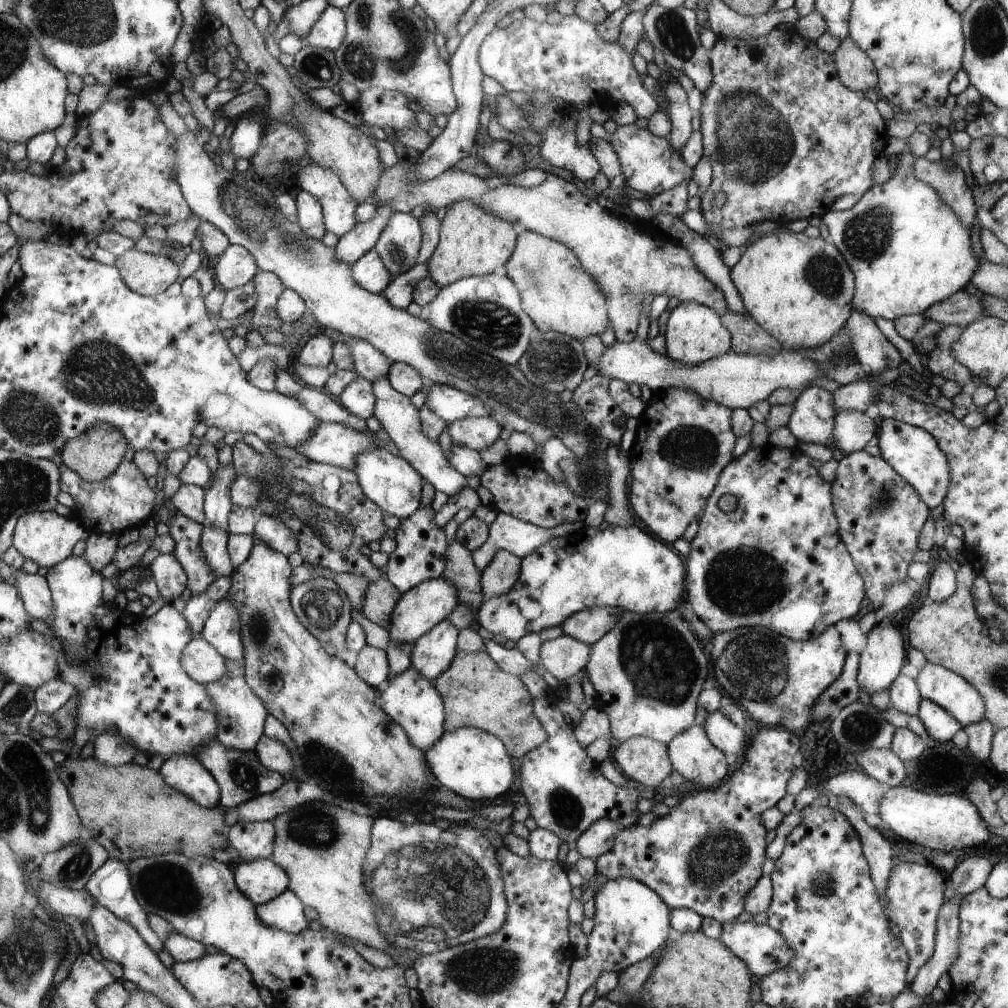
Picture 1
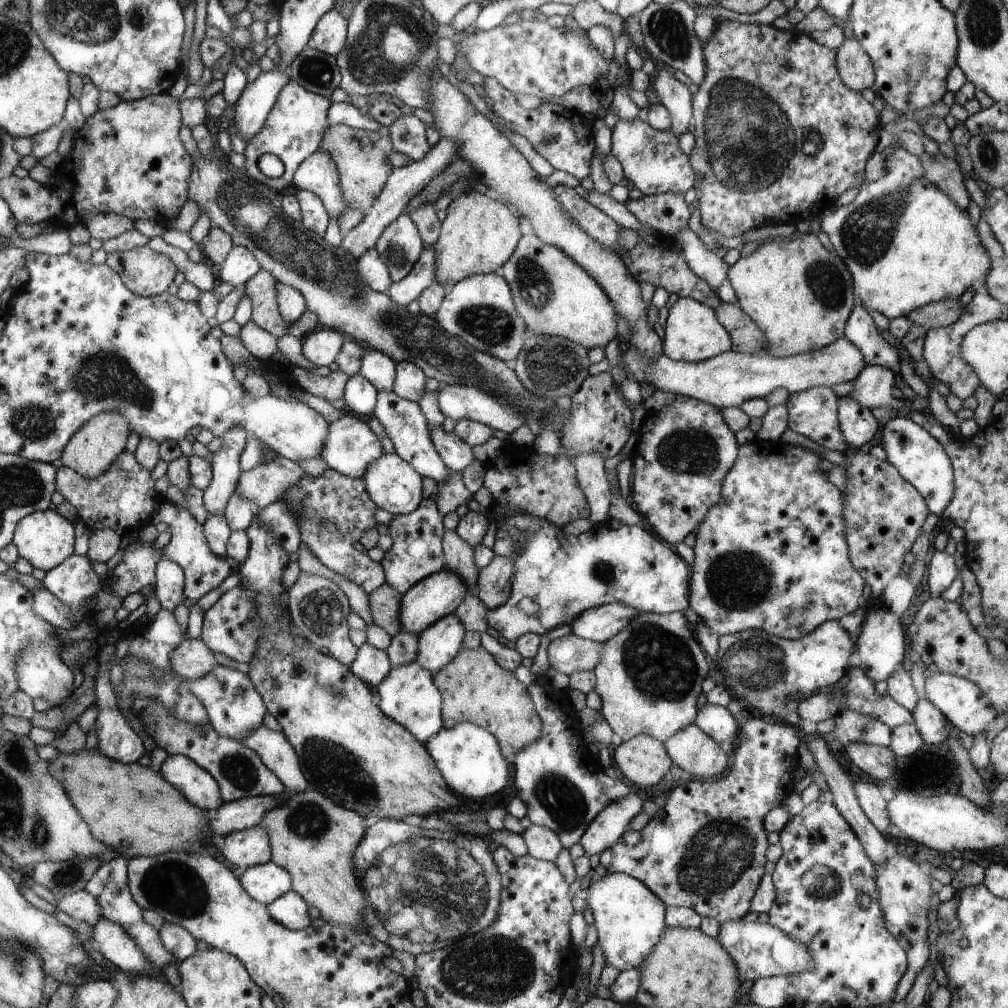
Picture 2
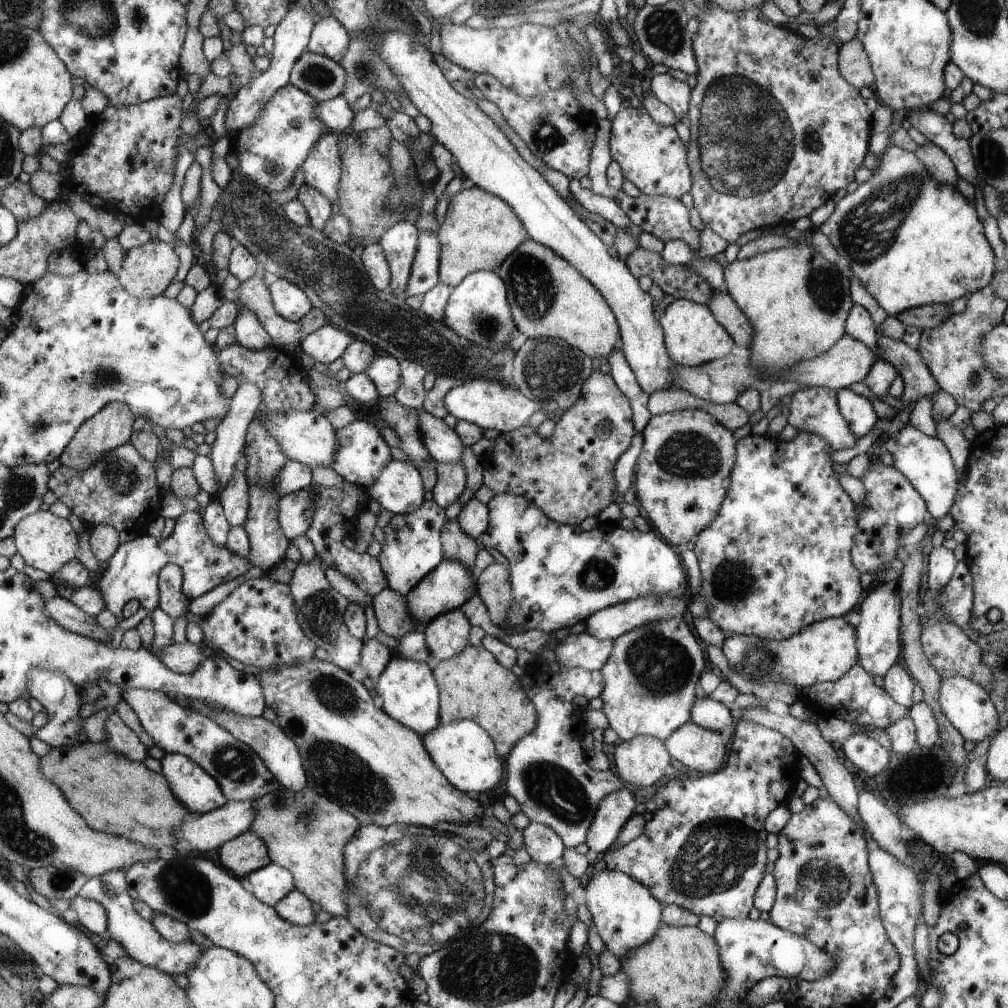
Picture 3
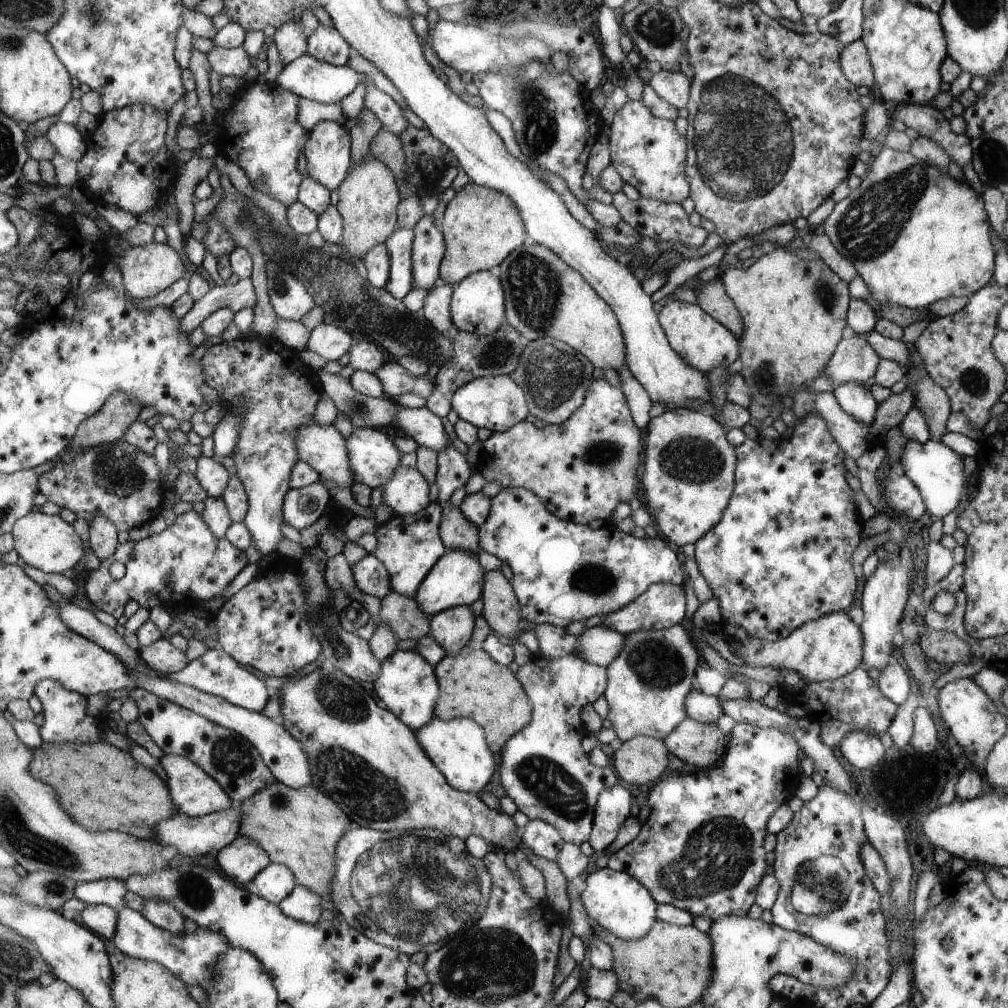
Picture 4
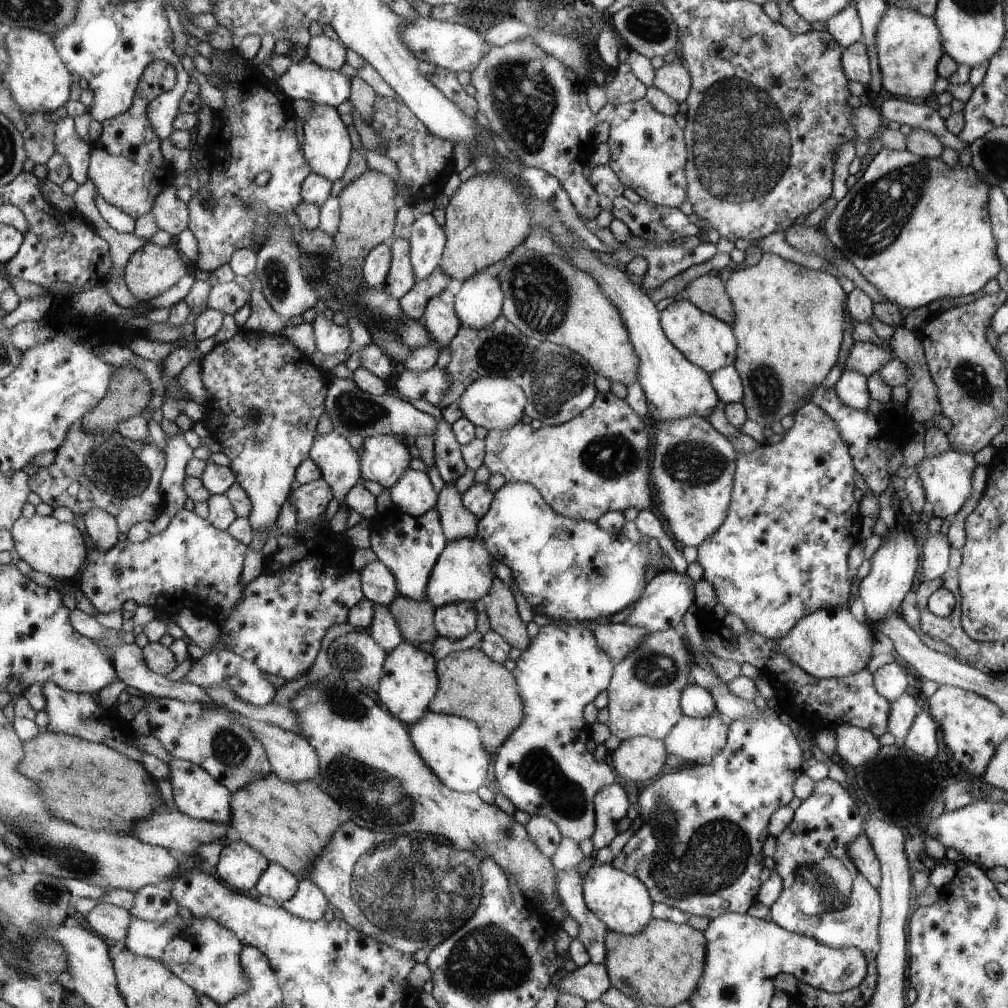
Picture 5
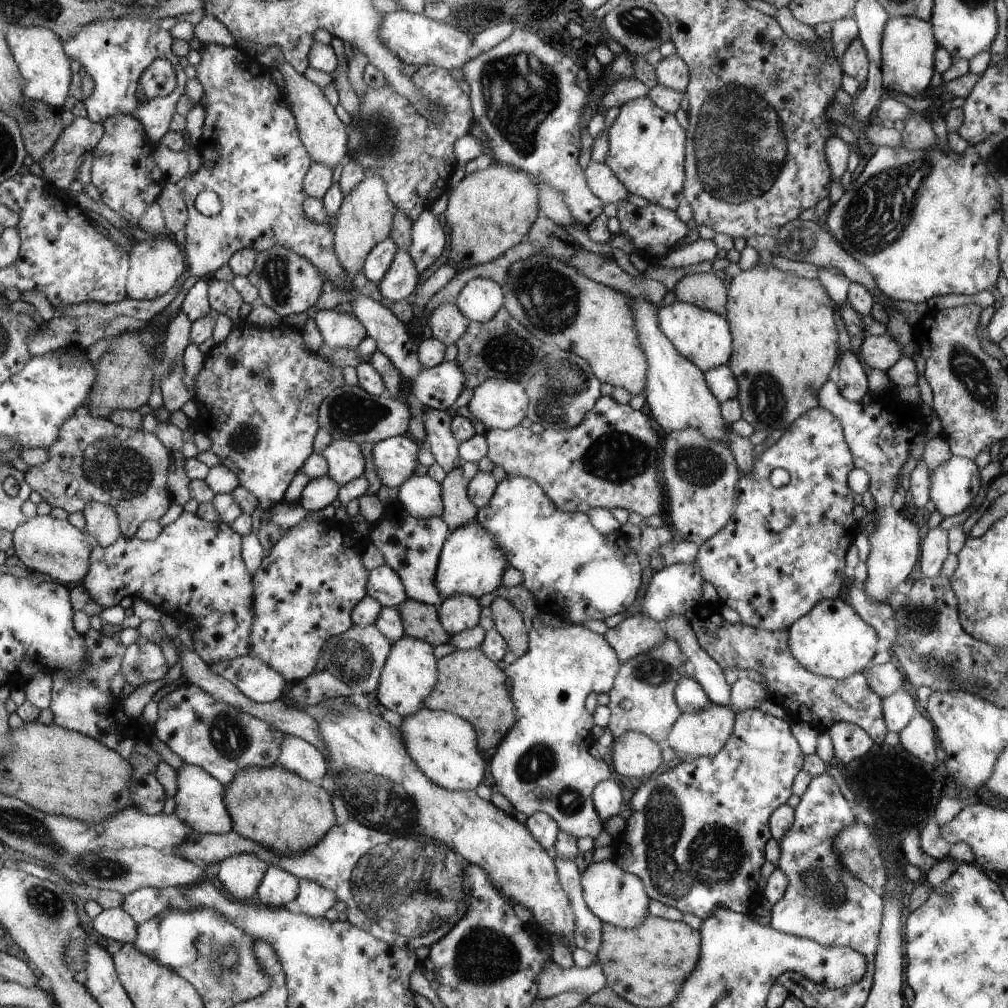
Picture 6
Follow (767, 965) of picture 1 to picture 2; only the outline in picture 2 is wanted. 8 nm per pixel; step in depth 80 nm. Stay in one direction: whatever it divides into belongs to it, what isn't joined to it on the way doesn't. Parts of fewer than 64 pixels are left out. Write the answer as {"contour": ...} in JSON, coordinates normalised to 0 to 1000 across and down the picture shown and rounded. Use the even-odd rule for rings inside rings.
{"contour":[[[738,913],[722,914],[714,918],[710,932],[723,944],[732,958],[732,968],[736,975],[751,973],[759,969],[792,967],[806,960],[806,945],[800,937],[784,931],[772,920],[758,915],[738,915]]]}

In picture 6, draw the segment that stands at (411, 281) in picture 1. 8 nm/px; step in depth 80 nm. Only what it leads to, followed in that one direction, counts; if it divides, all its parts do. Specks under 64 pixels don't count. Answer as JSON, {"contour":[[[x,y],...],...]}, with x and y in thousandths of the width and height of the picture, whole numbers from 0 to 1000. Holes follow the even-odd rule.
{"contour":[[[423,207],[411,220],[409,220],[409,242],[407,253],[413,261],[416,272],[429,264],[442,244],[442,230],[437,223],[435,215],[428,207]]]}

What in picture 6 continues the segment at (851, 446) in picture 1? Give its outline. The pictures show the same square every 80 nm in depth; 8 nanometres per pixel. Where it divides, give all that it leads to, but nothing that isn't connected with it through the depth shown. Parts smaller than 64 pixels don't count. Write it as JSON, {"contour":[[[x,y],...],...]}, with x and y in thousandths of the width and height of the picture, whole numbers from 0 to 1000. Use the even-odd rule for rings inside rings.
{"contour":[[[843,346],[835,348],[832,351],[828,376],[833,391],[839,397],[848,400],[852,400],[857,395],[857,391],[861,389],[859,369],[853,358],[847,349],[843,349]]]}

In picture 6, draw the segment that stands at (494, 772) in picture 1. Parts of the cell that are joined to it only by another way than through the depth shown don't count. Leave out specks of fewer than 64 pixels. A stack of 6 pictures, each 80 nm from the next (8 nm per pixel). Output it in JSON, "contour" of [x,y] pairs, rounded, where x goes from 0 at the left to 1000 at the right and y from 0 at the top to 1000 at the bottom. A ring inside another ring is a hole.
{"contour":[[[419,700],[413,707],[402,710],[394,722],[402,734],[406,747],[430,777],[445,785],[470,785],[480,772],[482,757],[473,741],[473,725],[465,714],[444,705],[427,704]]]}

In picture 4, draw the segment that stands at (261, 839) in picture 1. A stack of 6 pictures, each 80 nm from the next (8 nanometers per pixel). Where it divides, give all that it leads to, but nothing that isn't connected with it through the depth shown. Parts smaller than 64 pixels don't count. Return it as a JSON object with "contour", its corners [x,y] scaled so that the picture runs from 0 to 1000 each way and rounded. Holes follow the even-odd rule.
{"contour":[[[238,828],[219,841],[213,852],[218,863],[241,881],[249,881],[251,871],[270,855],[260,840]]]}

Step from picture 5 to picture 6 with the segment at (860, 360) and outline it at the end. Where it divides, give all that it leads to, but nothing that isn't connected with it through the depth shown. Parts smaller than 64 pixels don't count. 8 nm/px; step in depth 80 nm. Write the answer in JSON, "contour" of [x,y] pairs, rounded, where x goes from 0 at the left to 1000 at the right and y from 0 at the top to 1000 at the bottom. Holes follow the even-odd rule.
{"contour":[[[881,329],[873,333],[857,334],[852,345],[854,358],[860,365],[880,368],[896,352],[895,342]]]}

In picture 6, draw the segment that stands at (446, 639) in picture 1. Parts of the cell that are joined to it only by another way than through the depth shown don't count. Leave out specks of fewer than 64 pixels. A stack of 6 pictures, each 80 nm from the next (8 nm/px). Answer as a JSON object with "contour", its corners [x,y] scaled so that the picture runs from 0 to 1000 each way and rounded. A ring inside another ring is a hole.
{"contour":[[[465,589],[442,592],[434,602],[439,621],[448,631],[474,620],[478,604],[476,595]]]}

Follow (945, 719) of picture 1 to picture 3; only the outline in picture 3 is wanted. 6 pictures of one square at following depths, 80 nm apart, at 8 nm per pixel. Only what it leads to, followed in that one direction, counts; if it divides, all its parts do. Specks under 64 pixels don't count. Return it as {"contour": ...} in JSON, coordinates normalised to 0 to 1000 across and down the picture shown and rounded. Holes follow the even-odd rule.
{"contour":[[[917,696],[905,699],[901,703],[902,711],[907,717],[910,738],[924,743],[933,738],[932,718],[926,704]]]}

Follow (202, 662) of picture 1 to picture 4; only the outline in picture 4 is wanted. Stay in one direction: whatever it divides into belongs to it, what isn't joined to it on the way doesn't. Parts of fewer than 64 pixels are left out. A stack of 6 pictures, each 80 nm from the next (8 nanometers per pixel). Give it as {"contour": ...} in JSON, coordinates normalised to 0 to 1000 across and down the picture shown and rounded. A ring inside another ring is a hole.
{"contour":[[[158,634],[148,641],[138,642],[143,658],[161,670],[179,667],[185,659],[185,648],[176,645],[167,635]]]}

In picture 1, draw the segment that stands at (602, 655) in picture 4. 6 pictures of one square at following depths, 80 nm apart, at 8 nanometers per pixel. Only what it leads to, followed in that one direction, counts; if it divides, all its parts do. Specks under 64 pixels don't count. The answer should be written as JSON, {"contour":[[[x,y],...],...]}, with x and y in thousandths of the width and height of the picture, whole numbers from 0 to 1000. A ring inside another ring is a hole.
{"contour":[[[558,630],[550,635],[538,637],[536,641],[537,666],[545,667],[554,676],[574,669],[584,660],[587,640],[573,637],[572,634]]]}

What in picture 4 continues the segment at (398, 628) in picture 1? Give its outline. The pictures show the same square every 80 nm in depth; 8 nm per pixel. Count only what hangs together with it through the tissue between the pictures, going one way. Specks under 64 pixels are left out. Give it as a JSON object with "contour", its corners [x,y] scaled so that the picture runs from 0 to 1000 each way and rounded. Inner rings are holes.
{"contour":[[[444,545],[434,560],[427,564],[425,571],[422,573],[414,591],[411,594],[414,595],[418,604],[427,612],[429,612],[430,609],[456,600],[467,601],[469,597],[476,596],[479,591],[479,581],[481,579],[483,567],[484,566],[481,563],[478,563],[478,561],[475,559],[474,551],[472,549],[463,547],[462,545]]]}

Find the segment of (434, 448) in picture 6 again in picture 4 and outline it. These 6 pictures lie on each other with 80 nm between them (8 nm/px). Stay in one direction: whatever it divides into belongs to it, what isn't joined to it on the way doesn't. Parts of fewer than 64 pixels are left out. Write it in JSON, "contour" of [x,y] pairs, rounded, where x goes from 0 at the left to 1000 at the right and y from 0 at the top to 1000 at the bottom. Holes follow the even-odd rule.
{"contour":[[[448,439],[434,450],[435,498],[441,499],[448,489],[464,477],[470,466],[466,464],[462,453]]]}

